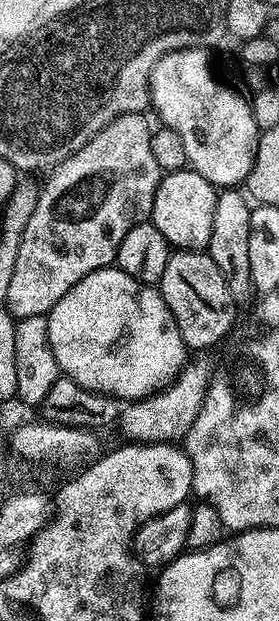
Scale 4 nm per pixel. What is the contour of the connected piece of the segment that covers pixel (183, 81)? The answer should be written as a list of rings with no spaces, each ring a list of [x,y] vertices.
[[[183,47],[180,51],[166,53],[154,65],[148,82],[150,107],[160,114],[160,119],[180,138],[180,147],[189,159],[191,170],[197,171],[217,189],[236,189],[247,180],[256,157],[256,142],[260,130],[254,121],[254,113],[249,96],[239,95],[232,87],[219,83],[212,76],[209,52],[203,47]]]

